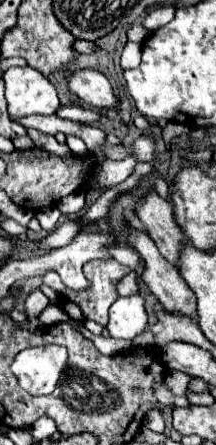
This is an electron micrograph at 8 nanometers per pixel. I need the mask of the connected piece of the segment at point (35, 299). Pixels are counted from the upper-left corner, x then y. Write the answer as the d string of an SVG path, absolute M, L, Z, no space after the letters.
M34 289L34 291L30 291L28 293L28 297L26 297L26 315L30 317L30 319L34 319L46 305L50 303L50 299L40 291L40 289Z

